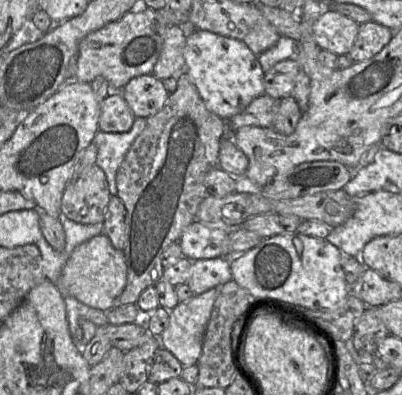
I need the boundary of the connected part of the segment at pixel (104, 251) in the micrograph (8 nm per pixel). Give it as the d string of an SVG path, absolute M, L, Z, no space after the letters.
M101 233L75 247L56 285L64 297L74 297L89 307L107 312L115 307L115 300L123 292L126 283L127 266L124 252L115 249L110 239Z

